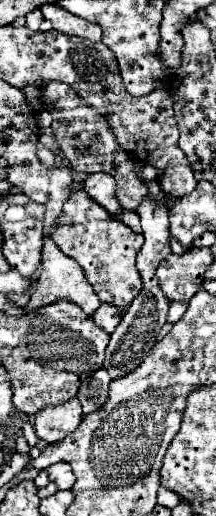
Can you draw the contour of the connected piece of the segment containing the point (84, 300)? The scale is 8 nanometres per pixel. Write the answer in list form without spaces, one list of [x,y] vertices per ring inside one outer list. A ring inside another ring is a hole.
[[[46,238],[44,240],[44,248],[42,248],[42,270],[40,270],[38,280],[34,282],[32,298],[30,298],[30,302],[28,302],[28,306],[24,310],[32,312],[32,310],[36,310],[40,306],[54,304],[58,300],[68,300],[72,304],[78,304],[82,308],[82,312],[86,312],[86,316],[92,316],[98,310],[98,306],[100,306],[100,298],[96,296],[96,292],[92,290],[92,286],[86,282],[84,272],[78,266],[78,262],[72,260],[72,258],[68,258],[66,254],[62,254],[54,246],[52,238]]]

